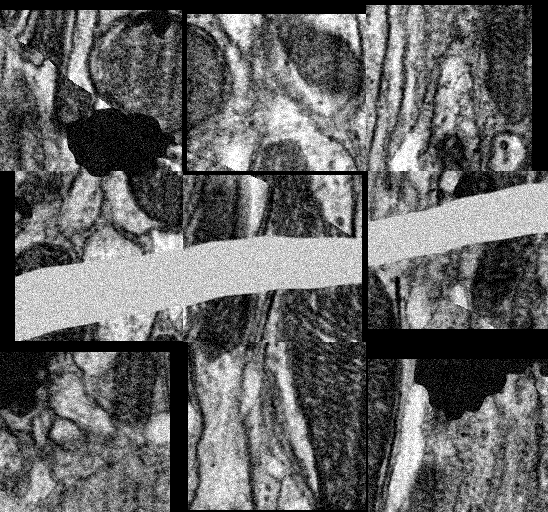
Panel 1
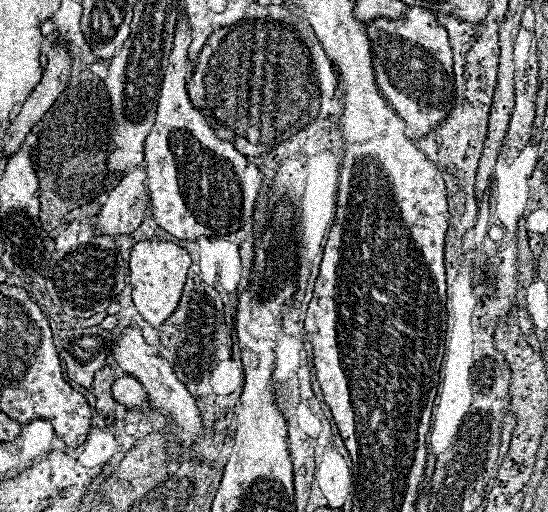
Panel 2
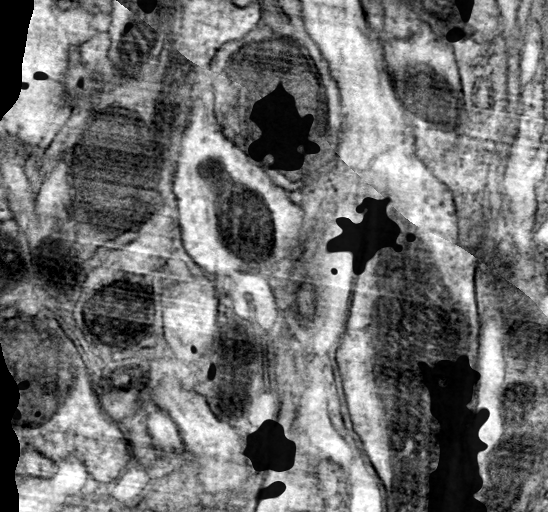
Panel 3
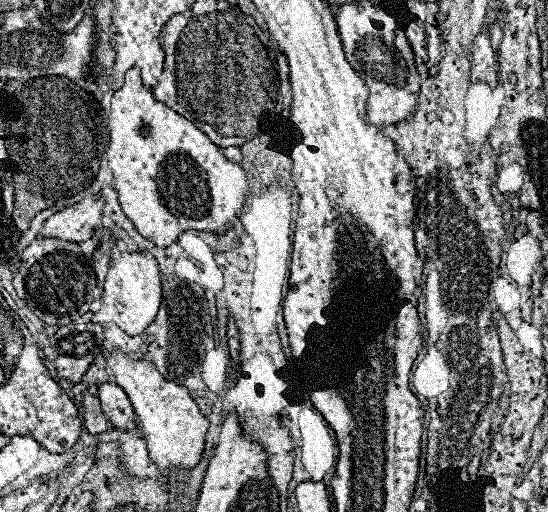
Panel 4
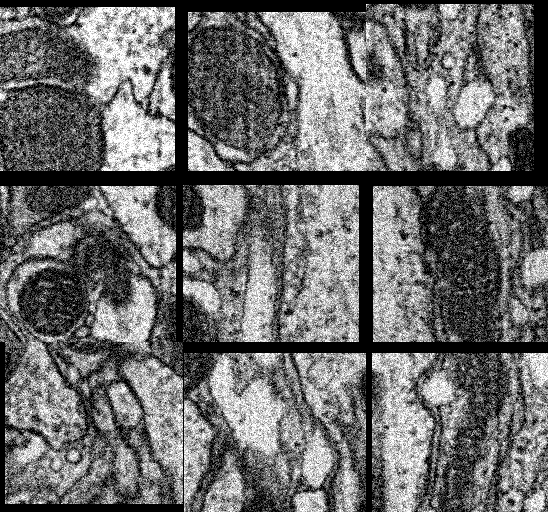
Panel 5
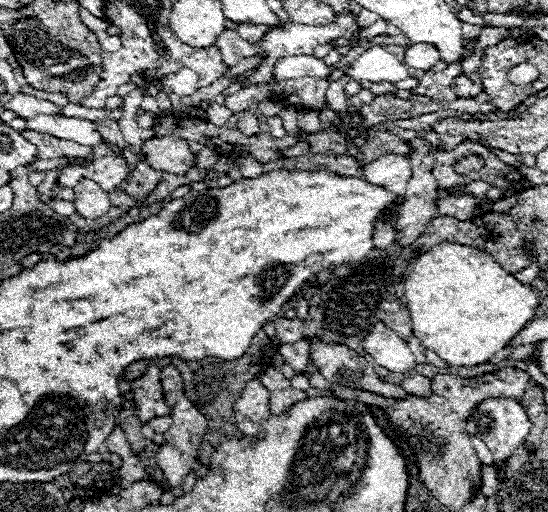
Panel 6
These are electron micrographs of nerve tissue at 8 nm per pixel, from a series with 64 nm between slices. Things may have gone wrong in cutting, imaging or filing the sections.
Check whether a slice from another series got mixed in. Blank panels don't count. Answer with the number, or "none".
6

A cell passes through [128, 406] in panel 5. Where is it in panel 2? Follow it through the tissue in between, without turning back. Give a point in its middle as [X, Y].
[126, 390]

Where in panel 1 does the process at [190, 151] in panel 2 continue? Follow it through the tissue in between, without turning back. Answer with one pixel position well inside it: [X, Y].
[153, 183]

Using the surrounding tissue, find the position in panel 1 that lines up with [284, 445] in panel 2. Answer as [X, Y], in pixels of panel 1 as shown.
[246, 488]

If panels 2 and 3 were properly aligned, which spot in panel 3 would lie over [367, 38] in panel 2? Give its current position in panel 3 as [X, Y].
[373, 54]

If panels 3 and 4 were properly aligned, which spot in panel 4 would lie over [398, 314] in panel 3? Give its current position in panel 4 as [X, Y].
[339, 264]

